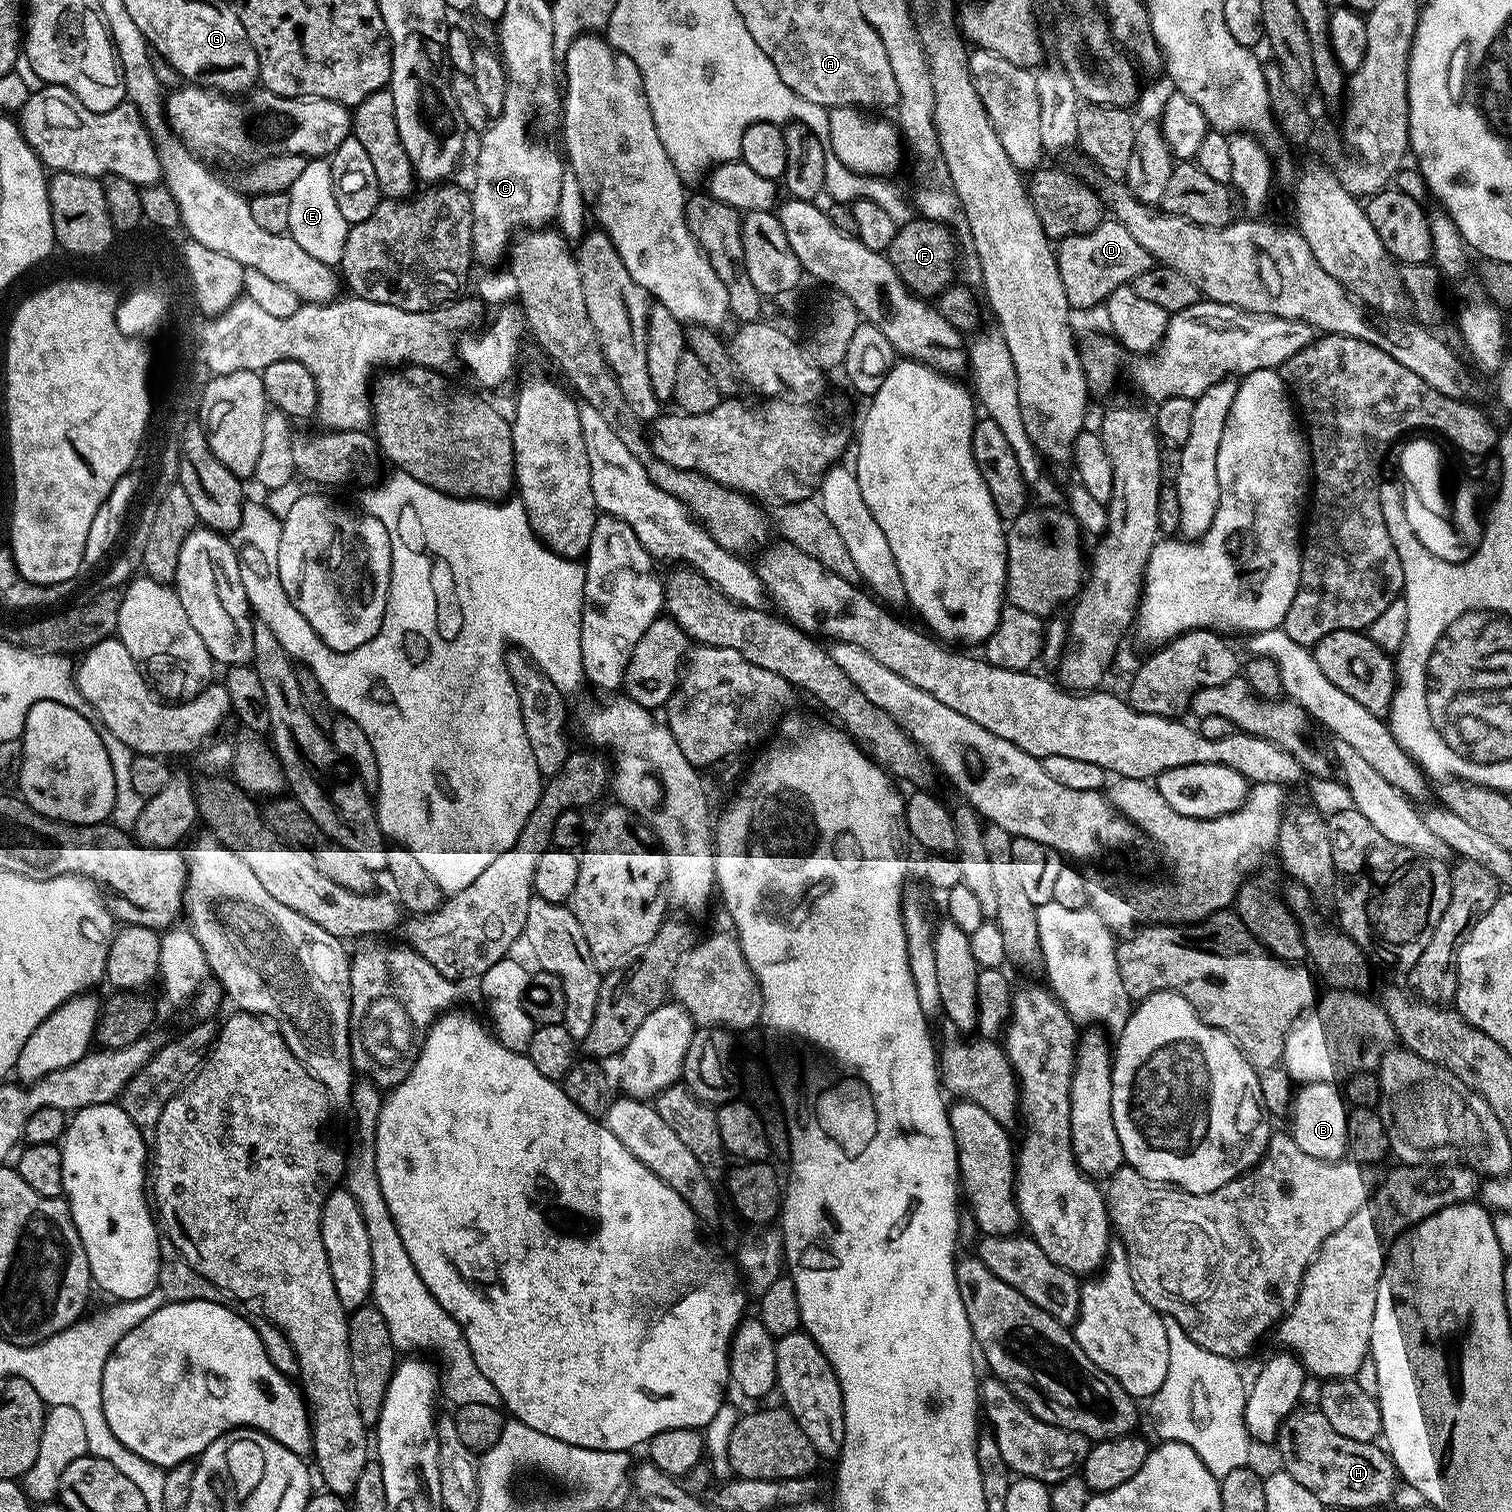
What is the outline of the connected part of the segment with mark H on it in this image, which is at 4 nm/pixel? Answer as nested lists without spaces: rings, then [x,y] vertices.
[[[1315,1407],[1304,1408],[1292,1412],[1284,1417],[1284,1425],[1280,1427],[1278,1445],[1280,1452],[1284,1455],[1283,1471],[1290,1473],[1306,1490],[1318,1498],[1318,1502],[1324,1505],[1325,1509],[1332,1508],[1376,1508],[1379,1504],[1388,1504],[1392,1495],[1396,1492],[1398,1485],[1398,1473],[1396,1463],[1387,1451],[1376,1442],[1358,1442],[1345,1435],[1338,1434],[1330,1422]]]

